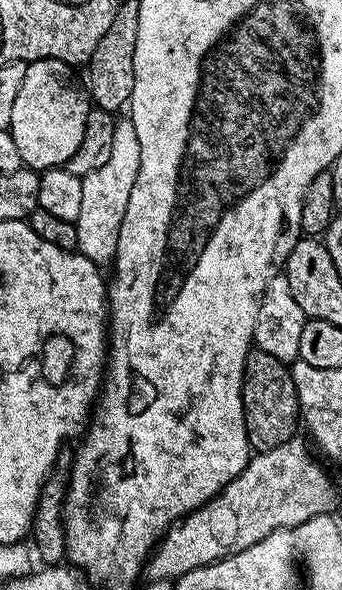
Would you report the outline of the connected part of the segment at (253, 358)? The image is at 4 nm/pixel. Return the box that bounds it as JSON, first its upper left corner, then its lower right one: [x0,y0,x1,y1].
[242,349,301,452]

